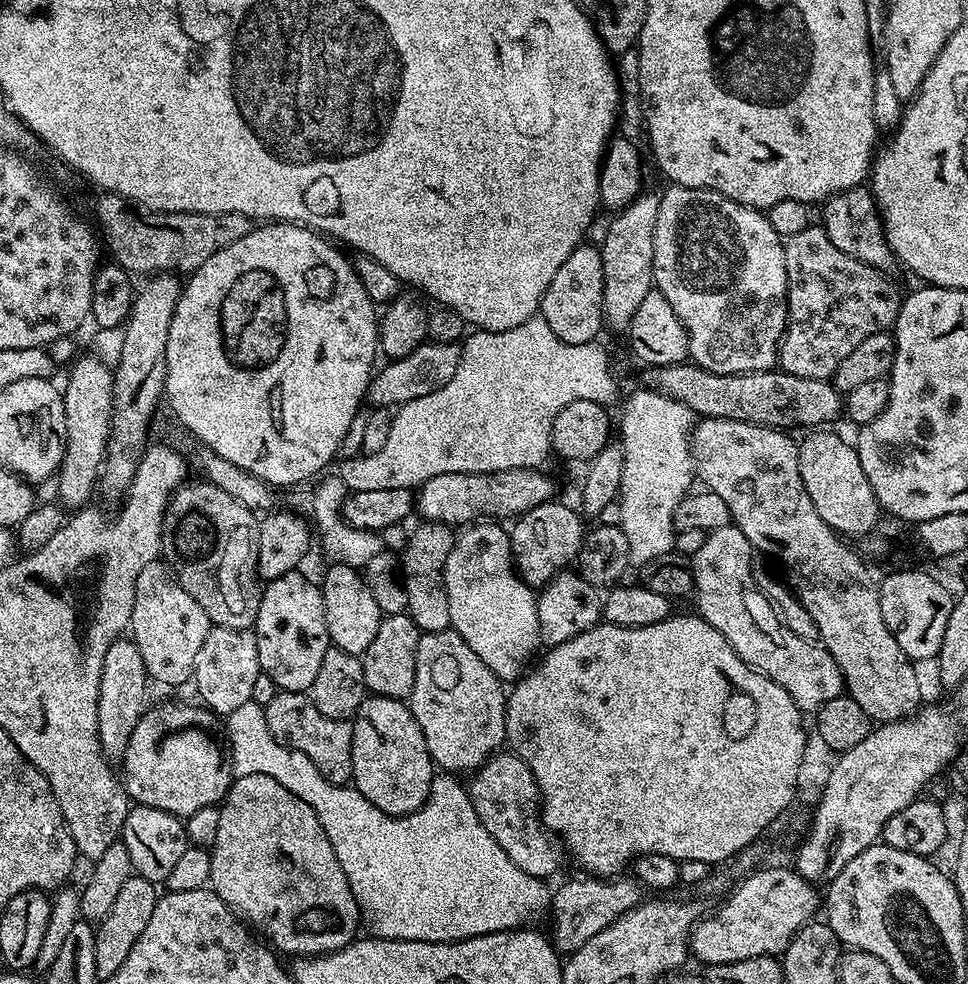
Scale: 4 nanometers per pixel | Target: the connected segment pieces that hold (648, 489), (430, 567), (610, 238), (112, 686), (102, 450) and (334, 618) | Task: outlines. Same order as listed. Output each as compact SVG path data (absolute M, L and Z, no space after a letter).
M639 387L638 390L634 391L630 398L625 402L624 408L622 410L622 416L619 420L618 418L618 436L620 432L620 443L623 446L623 474L622 482L620 483L620 494L618 501L622 510L622 520L620 528L623 534L626 535L626 542L628 546L628 557L629 561L636 566L641 564L652 564L669 557L673 550L675 549L675 528L673 526L673 516L674 510L677 509L678 502L684 500L684 497L689 493L691 489L690 484L696 474L695 471L695 461L691 454L691 433L695 427L696 415L690 410L684 403L678 402L676 399L670 398L668 395L663 395L660 392L656 392L652 389L647 389L645 387Z
M420 522L416 529L411 529L407 543L402 548L402 583L408 599L407 615L412 617L421 633L447 632L452 628L450 603L447 601L442 577L453 541L454 532L449 525Z
M641 193L623 211L611 217L612 222L606 230L603 242L600 242L604 319L610 328L612 326L620 331L627 329L639 303L653 289L654 231L657 230L659 205L657 193Z
M117 638L110 646L110 650L106 650L98 690L96 737L100 740L100 751L105 757L123 757L126 746L130 742L130 734L134 734L134 726L138 726L140 717L146 711L144 699L148 696L148 684L150 685L150 677L136 643L130 638Z
M95 354L81 355L72 360L68 372L68 385L63 385L62 393L65 404L66 436L65 456L58 471L60 483L59 503L68 510L79 510L89 503L88 500L98 488L102 465L108 454L108 435L112 433L112 373L109 365L101 362Z
M347 562L329 563L324 572L324 584L320 588L324 613L326 614L326 630L331 647L346 650L346 654L363 657L366 646L374 642L374 634L378 634L378 626L382 613L378 602L374 602L374 594L370 594L368 584L363 575Z

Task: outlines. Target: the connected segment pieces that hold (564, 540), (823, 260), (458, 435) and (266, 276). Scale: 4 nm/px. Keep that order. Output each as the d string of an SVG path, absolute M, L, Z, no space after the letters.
M549 502L534 506L529 512L515 517L510 528L512 544L512 562L521 580L533 589L539 590L551 582L556 575L565 571L568 564L580 555L586 535L585 521L575 507Z
M810 226L802 234L794 234L784 240L786 258L786 286L788 287L788 324L780 340L779 371L789 372L798 378L831 380L843 362L870 334L891 329L900 309L901 293L896 293L889 277L877 268L871 268L850 254L842 254L834 242L824 233L823 227Z
M539 314L522 322L522 326L514 326L514 330L473 333L463 341L458 370L454 370L454 378L450 378L442 390L422 394L422 398L414 398L393 411L390 434L382 450L339 461L338 475L349 493L398 487L416 490L438 474L539 469L552 452L554 418L558 418L570 402L589 400L612 406L616 400L616 380L608 365L608 352L600 342L562 342Z
M261 223L253 227L246 238L230 242L230 246L218 250L214 258L206 258L206 262L202 262L202 266L198 266L187 277L178 298L178 306L174 310L174 318L170 322L170 338L166 342L164 396L166 404L172 407L173 414L180 419L180 424L184 427L181 429L214 450L214 454L222 454L226 462L242 466L242 470L273 486L300 484L311 476L319 477L325 471L323 468L332 459L337 459L336 451L343 446L344 439L360 412L360 403L365 403L368 384L374 375L372 363L378 357L378 308L366 294L358 274L352 269L352 260L344 257L335 246L337 247L321 233L302 224Z

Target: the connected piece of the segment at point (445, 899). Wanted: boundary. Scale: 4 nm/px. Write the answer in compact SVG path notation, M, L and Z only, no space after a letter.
M252 699L243 702L242 706L226 716L226 722L226 744L232 758L233 777L266 774L282 782L286 790L302 798L302 802L315 810L318 822L322 822L322 830L326 830L326 838L330 838L334 846L334 854L338 854L338 862L342 862L342 870L346 870L356 903L360 905L367 923L368 920L372 923L376 931L373 933L379 939L449 944L482 934L510 932L551 909L553 889L548 888L549 881L526 874L526 870L518 870L518 866L506 858L506 850L502 850L502 846L494 842L490 830L482 826L467 787L459 784L455 775L433 775L428 800L417 812L409 816L391 816L378 810L378 806L374 806L374 802L366 799L355 786L332 784L321 774L318 766L314 766L314 762L302 754L302 750L287 748L272 737L270 726L266 726L263 704L255 704Z

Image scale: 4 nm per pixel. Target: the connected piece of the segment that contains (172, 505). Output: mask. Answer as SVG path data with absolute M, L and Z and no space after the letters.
M207 482L192 483L181 484L168 501L160 535L163 559L213 625L251 629L258 618L262 591L256 570L260 520L226 490Z

